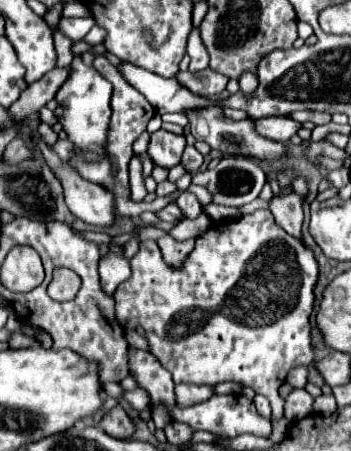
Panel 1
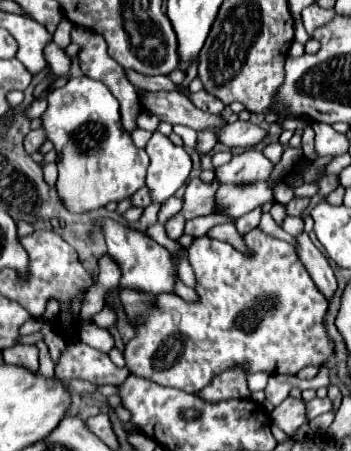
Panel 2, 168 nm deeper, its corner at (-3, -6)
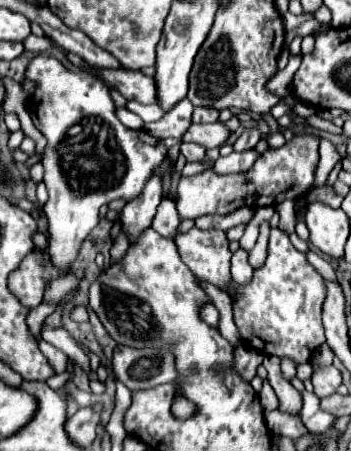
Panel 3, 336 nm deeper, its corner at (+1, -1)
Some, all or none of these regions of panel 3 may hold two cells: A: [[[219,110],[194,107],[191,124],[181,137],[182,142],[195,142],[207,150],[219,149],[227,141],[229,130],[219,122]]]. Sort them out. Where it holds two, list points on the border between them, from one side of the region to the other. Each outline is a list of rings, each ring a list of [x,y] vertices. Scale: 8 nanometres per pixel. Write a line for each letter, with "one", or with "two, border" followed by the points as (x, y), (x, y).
A: two, border (218, 122), (204, 122), (191, 123)

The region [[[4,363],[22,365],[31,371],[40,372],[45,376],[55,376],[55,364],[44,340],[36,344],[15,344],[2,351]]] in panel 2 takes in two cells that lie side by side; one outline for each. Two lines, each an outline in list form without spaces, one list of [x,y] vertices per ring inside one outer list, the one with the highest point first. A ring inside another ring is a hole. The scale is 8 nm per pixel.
[[[44,340],[37,341],[35,347],[38,347],[39,352],[39,369],[40,374],[45,376],[55,376],[55,364],[51,357],[51,352],[49,351],[49,346]]]
[[[15,344],[2,351],[4,363],[22,365],[31,371],[39,369],[39,352],[35,344]]]

